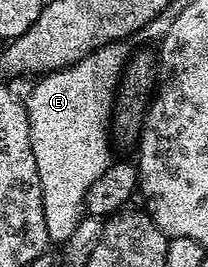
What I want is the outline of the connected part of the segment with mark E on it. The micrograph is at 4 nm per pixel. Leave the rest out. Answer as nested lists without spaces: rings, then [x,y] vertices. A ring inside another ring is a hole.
[[[126,41],[110,42],[71,66],[42,75],[25,98],[46,232],[54,243],[61,244],[72,234],[83,216],[82,203],[89,184],[112,161],[107,126],[109,130],[117,102],[117,85],[129,61],[127,45]]]

